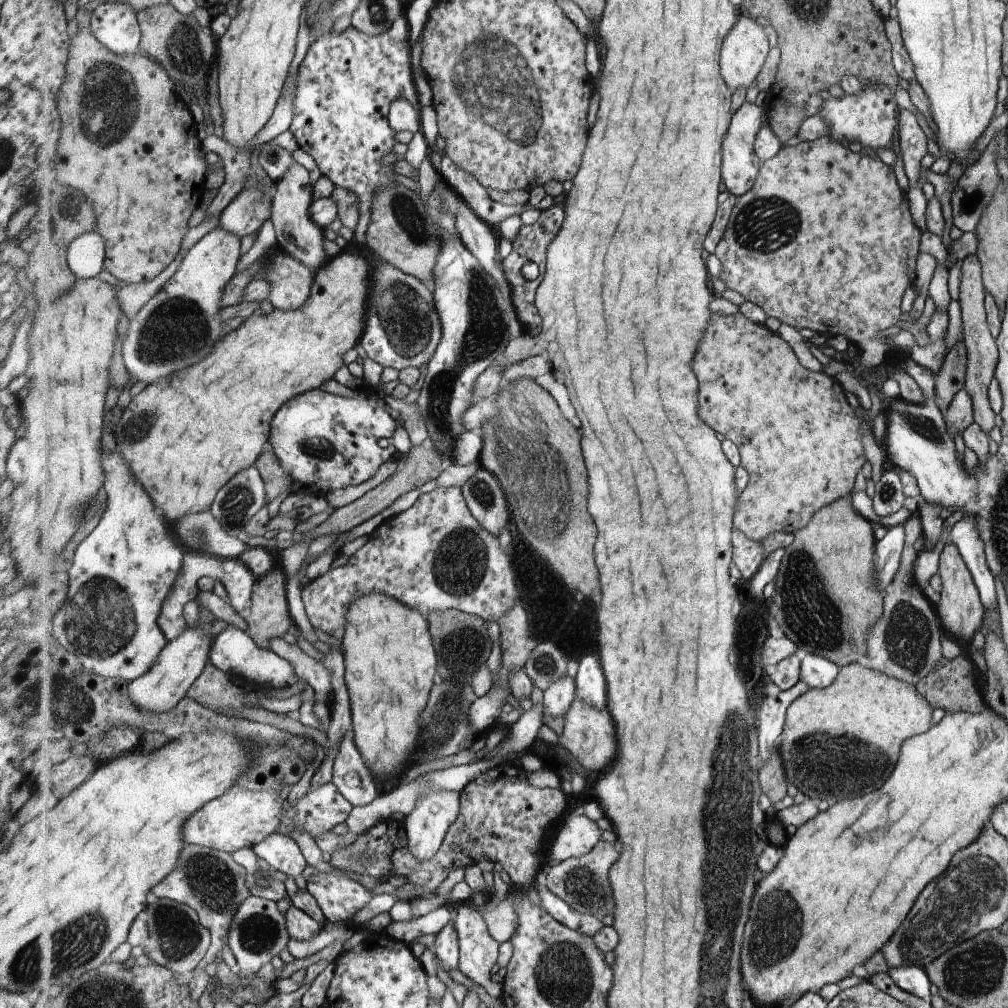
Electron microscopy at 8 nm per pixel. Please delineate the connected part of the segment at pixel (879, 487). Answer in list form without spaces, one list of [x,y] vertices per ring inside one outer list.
[[[883,472],[880,480],[875,484],[874,512],[879,518],[885,518],[902,507],[904,497],[900,488],[900,481],[895,472]]]

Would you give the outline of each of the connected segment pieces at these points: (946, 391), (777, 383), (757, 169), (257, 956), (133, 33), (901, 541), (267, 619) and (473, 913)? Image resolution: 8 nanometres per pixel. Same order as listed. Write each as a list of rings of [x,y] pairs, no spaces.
[[[963,342],[947,350],[934,376],[934,399],[941,414],[946,412],[953,396],[964,387],[966,374],[966,349]]]
[[[740,311],[721,318],[713,316],[713,324],[709,324],[709,332],[705,336],[705,344],[701,344],[701,352],[697,352],[695,372],[697,372],[699,380],[701,380],[701,418],[711,428],[715,428],[719,434],[727,436],[729,440],[733,440],[739,446],[740,456],[742,457],[741,466],[750,475],[749,485],[740,494],[738,508],[736,509],[735,528],[739,528],[740,532],[755,541],[762,541],[763,538],[767,538],[773,532],[794,534],[796,531],[806,528],[817,515],[817,512],[829,507],[837,500],[851,495],[855,480],[857,480],[861,468],[867,462],[864,448],[866,430],[864,429],[863,412],[860,407],[853,408],[847,402],[845,391],[836,379],[827,376],[823,371],[813,372],[813,370],[807,370],[799,362],[799,356],[795,354],[795,348],[791,348],[791,344],[785,342],[779,334],[771,332],[764,325],[759,325],[753,320],[749,320]]]
[[[748,102],[743,103],[732,117],[732,124],[724,141],[722,166],[726,189],[737,198],[754,188],[760,176],[764,162],[756,154],[756,139],[765,126],[766,119],[768,118],[764,108]]]
[[[251,896],[236,913],[234,928],[229,940],[229,946],[238,962],[237,974],[240,979],[251,980],[275,956],[281,957],[282,953],[288,949],[290,940],[286,914],[279,912],[274,901]]]
[[[121,1],[104,2],[91,10],[91,30],[95,37],[117,55],[141,52],[142,29],[138,14]]]
[[[901,525],[886,529],[887,533],[876,544],[876,578],[878,588],[883,592],[898,570],[905,545],[904,529]]]
[[[279,563],[270,574],[257,581],[246,623],[248,634],[261,649],[269,650],[271,640],[282,638],[294,626],[286,583],[287,577]]]
[[[461,906],[456,909],[454,926],[460,941],[460,972],[473,983],[482,987],[487,994],[495,999],[503,995],[502,981],[495,981],[491,976],[491,970],[497,964],[499,956],[499,944],[491,937],[485,920],[481,915],[481,908],[471,908],[471,906]]]

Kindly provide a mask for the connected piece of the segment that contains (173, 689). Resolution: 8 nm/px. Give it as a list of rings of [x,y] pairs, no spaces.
[[[200,620],[199,629],[188,628],[182,636],[168,642],[153,669],[130,684],[128,694],[135,707],[141,711],[170,712],[189,696],[190,689],[196,684],[197,678],[207,670],[207,664],[210,662],[210,652],[215,640],[211,637],[212,623]]]

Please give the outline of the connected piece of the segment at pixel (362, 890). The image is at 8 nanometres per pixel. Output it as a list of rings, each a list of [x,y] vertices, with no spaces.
[[[315,872],[308,880],[307,890],[315,896],[325,917],[330,922],[349,922],[349,918],[353,918],[361,908],[365,908],[365,904],[373,898],[371,892],[363,884],[359,884],[359,882],[353,880],[353,878],[347,878],[347,876],[338,876],[335,873],[325,874],[323,872]]]

